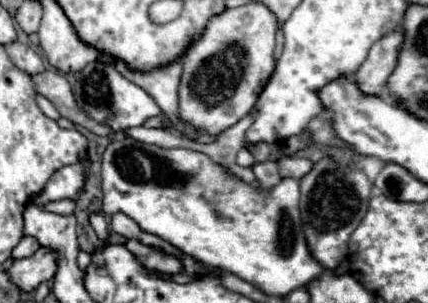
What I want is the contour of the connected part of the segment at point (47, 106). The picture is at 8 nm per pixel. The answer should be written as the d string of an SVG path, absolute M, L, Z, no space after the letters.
M37 94L36 101L40 109L43 111L43 113L45 113L45 115L47 115L47 117L55 121L57 121L61 117L60 113L57 110L53 110L52 104L45 97Z

